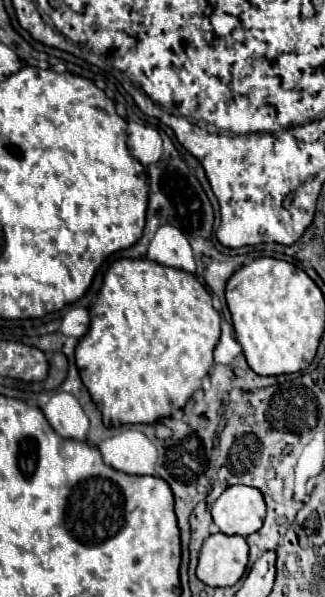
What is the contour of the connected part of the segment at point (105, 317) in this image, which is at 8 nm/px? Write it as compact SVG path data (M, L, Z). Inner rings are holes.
M116 259L104 275L104 283L102 283L96 303L90 307L90 331L80 339L76 347L76 365L78 365L84 385L88 387L88 393L92 395L92 401L102 413L102 421L106 427L118 427L126 423L156 423L158 419L170 417L176 411L180 411L186 405L186 401L194 395L194 391L202 387L202 379L208 375L214 363L212 353L214 353L218 339L220 339L220 313L212 307L212 297L206 291L206 287L198 281L196 275L182 271L182 269L160 265L150 259Z

